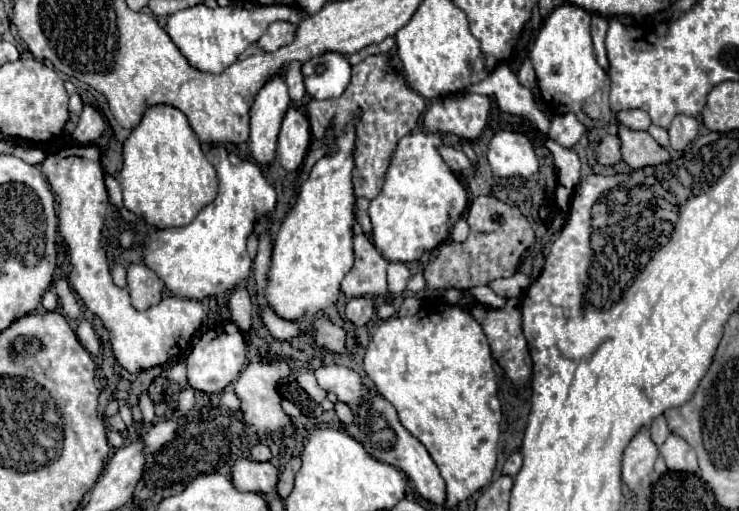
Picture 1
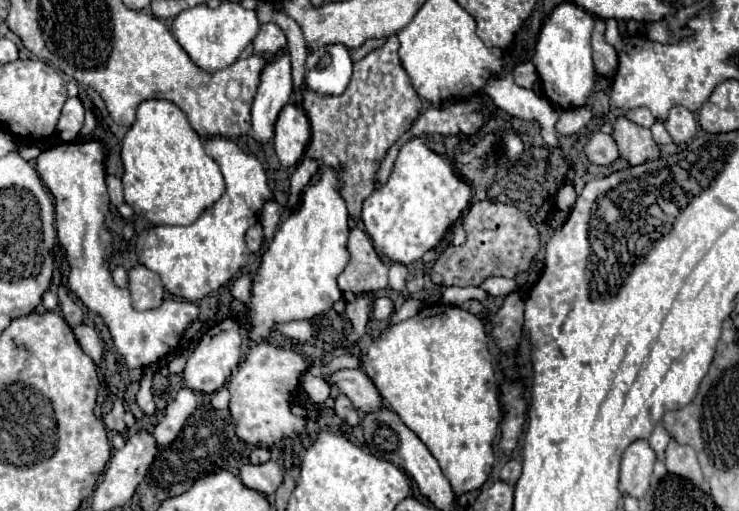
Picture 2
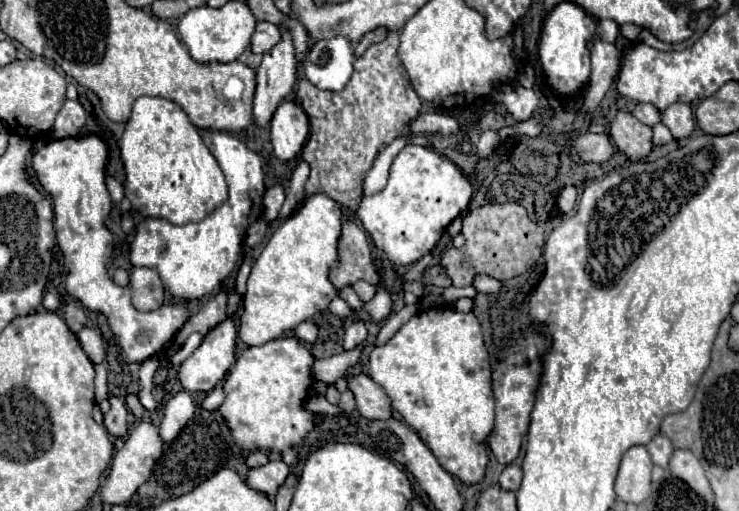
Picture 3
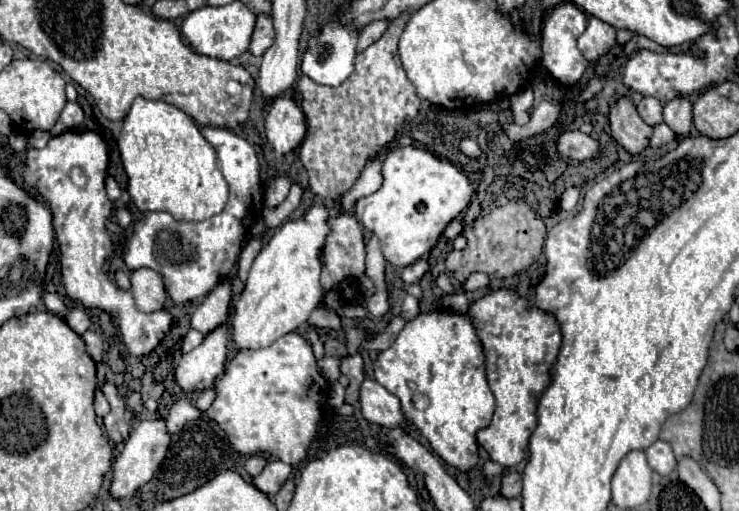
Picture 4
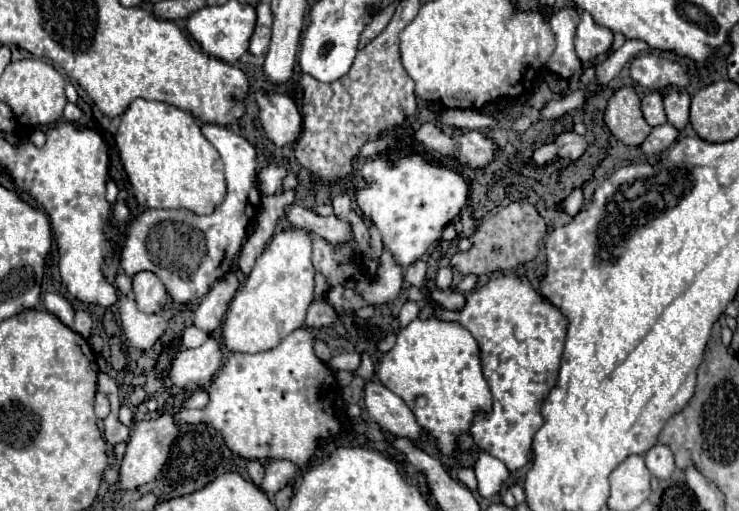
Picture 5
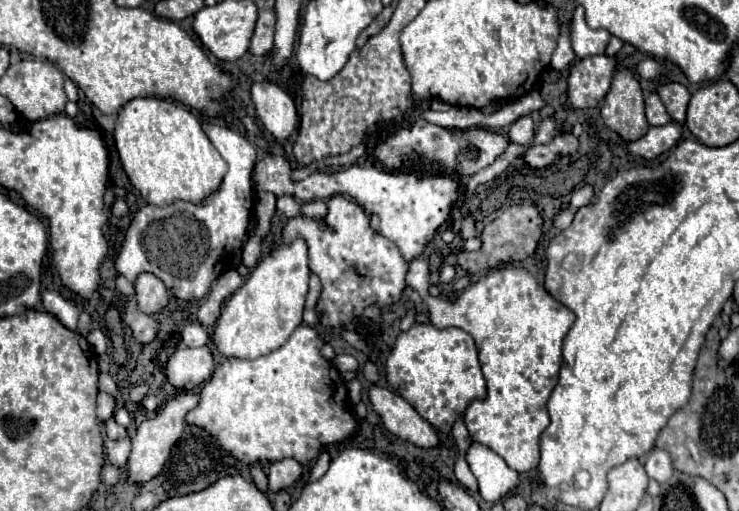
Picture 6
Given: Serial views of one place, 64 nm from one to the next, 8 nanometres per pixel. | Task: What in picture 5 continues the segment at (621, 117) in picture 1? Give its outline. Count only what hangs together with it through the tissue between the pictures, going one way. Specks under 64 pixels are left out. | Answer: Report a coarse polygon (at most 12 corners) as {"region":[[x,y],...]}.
{"region":[[662,94],[642,98],[642,112],[650,126],[666,124]]}

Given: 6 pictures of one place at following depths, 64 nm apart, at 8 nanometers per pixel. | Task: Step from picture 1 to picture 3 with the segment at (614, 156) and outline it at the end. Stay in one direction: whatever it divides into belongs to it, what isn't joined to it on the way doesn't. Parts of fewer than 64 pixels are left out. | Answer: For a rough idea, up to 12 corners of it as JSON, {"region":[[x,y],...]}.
{"region":[[582,134],[572,150],[586,162],[604,162],[614,148],[606,134]]}

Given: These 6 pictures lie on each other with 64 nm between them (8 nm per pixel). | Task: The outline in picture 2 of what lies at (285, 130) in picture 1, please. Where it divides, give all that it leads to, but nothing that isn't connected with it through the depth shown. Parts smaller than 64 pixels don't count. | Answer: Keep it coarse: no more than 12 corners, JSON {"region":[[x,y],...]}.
{"region":[[280,110],[274,150],[286,168],[298,164],[310,142],[306,114]]}

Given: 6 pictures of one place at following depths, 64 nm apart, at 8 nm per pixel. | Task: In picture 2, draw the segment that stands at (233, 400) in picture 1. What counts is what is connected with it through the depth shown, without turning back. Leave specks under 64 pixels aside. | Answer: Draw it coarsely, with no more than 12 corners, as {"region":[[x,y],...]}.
{"region":[[218,388],[210,404],[216,410],[224,410],[230,400],[230,392]]}

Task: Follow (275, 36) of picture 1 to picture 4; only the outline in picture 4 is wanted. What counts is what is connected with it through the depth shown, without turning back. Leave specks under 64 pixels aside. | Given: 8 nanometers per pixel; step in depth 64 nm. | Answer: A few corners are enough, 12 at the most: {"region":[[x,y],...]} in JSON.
{"region":[[260,14],[250,40],[250,52],[262,56],[274,40],[268,14]]}

